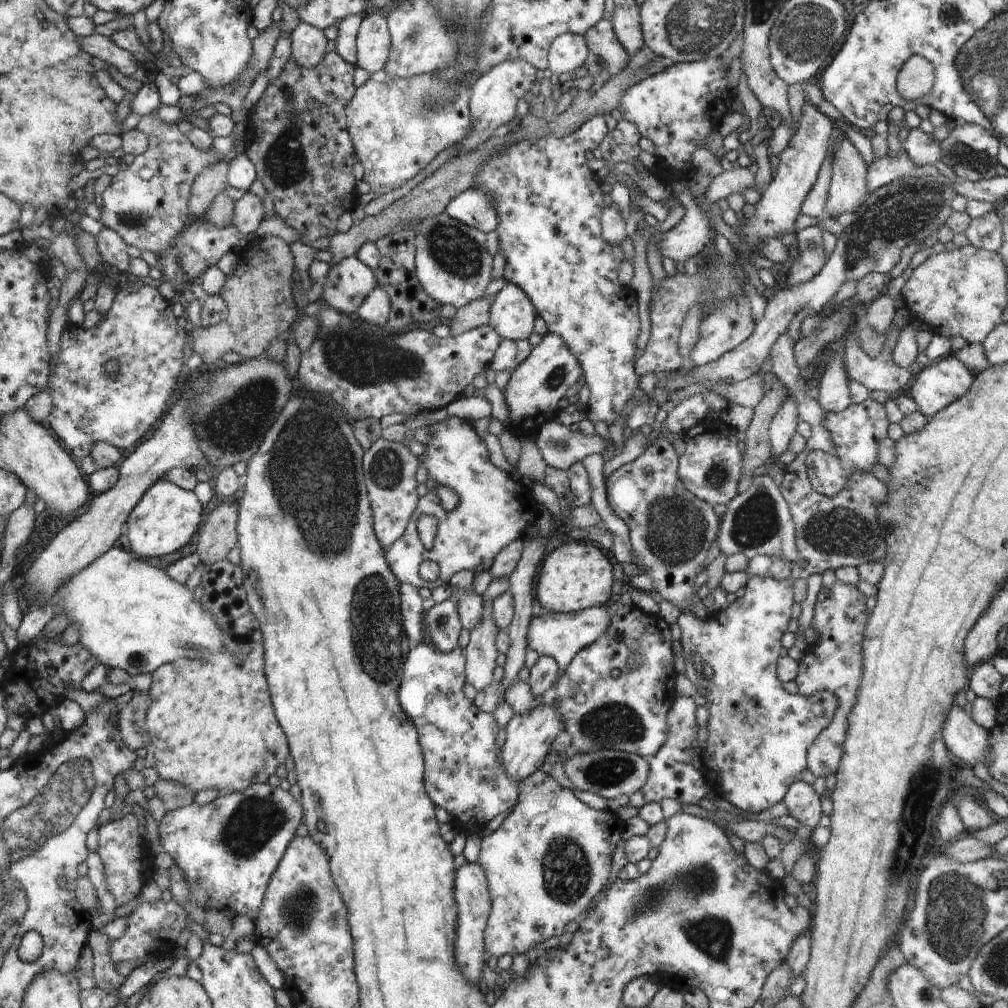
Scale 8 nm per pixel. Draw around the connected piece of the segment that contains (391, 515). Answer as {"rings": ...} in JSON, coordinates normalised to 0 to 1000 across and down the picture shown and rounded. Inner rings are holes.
{"rings":[[[379,434],[360,448],[360,469],[370,508],[370,525],[382,546],[401,530],[413,506],[416,492],[413,489],[415,478],[412,470],[417,460],[416,454],[410,452],[406,444]]]}

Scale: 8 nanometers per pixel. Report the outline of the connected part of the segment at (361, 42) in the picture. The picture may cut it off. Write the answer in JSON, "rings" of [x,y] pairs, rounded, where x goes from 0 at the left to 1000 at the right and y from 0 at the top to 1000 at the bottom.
{"rings":[[[369,11],[360,18],[352,45],[353,67],[363,69],[367,74],[382,67],[387,54],[388,36],[381,13]]]}

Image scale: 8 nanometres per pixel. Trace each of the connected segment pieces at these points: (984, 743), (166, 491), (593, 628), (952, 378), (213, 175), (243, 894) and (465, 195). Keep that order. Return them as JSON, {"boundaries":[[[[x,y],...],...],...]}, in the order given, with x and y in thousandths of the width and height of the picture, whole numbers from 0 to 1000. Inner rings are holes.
{"boundaries":[[[[949,698],[938,709],[935,730],[945,753],[959,756],[962,760],[968,754],[979,758],[983,737],[981,724],[970,720]]],[[[165,474],[159,475],[143,489],[125,517],[125,534],[129,538],[131,549],[143,555],[175,548],[187,540],[188,534],[198,525],[201,509],[202,502],[191,486],[179,484]]],[[[599,600],[585,602],[573,607],[555,608],[539,604],[526,614],[523,625],[523,641],[536,651],[548,652],[554,658],[554,675],[574,645],[595,633],[605,621],[606,612]]],[[[946,353],[933,356],[909,371],[900,390],[911,401],[912,409],[927,414],[964,384],[966,371]]],[[[222,161],[205,165],[192,178],[187,204],[189,217],[198,217],[225,183],[225,164]]],[[[254,777],[247,780],[242,786],[233,787],[219,787],[215,793],[208,796],[203,800],[196,800],[193,796],[187,800],[166,806],[164,812],[157,816],[158,829],[160,833],[160,843],[169,847],[172,853],[175,853],[174,857],[177,857],[179,863],[181,863],[186,880],[188,883],[190,895],[201,901],[203,905],[207,903],[226,903],[231,909],[236,907],[242,907],[251,914],[252,909],[255,908],[258,898],[261,896],[262,888],[264,885],[264,878],[270,869],[270,866],[274,863],[276,856],[280,853],[286,837],[293,830],[294,821],[298,817],[302,816],[302,803],[298,796],[294,795],[288,785],[281,784],[278,780],[273,781],[267,777]]],[[[466,186],[446,198],[441,211],[454,220],[483,232],[491,228],[494,222],[494,215],[487,203],[488,197],[485,191]]]]}

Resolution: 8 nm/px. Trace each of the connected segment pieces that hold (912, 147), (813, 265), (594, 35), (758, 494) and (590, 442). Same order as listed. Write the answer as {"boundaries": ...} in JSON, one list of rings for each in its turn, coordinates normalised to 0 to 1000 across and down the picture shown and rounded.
{"boundaries":[[[[904,128],[896,143],[899,155],[905,159],[907,165],[927,164],[933,159],[932,142],[925,137],[925,133],[919,133],[915,128]]],[[[813,222],[790,231],[790,238],[792,238],[794,252],[782,263],[779,274],[781,286],[806,278],[810,272],[813,272],[813,268],[817,266],[817,262],[822,256],[817,250]]],[[[595,19],[578,36],[585,52],[595,56],[601,63],[604,77],[615,73],[625,62],[626,55],[617,48],[611,39],[607,23],[602,19]]],[[[764,459],[754,464],[744,483],[721,501],[711,530],[712,542],[721,553],[738,551],[744,556],[751,551],[769,552],[781,554],[784,560],[796,560],[789,539],[789,520],[783,502],[768,476],[758,469],[758,465],[763,461]]],[[[542,419],[530,429],[530,438],[542,461],[552,466],[562,466],[587,450],[598,451],[605,438],[594,434],[569,430],[554,419]]]]}

